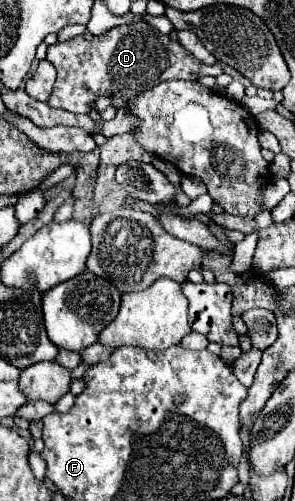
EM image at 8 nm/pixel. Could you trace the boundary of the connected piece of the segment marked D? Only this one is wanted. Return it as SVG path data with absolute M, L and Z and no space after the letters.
M145 22L117 26L101 36L85 32L67 42L57 42L49 46L47 60L57 68L55 88L47 104L51 104L51 108L83 114L91 112L91 104L99 96L113 96L119 92L125 102L131 102L139 92L165 80L199 80L201 76L219 76L223 72L219 64L203 66L177 40L171 40Z

